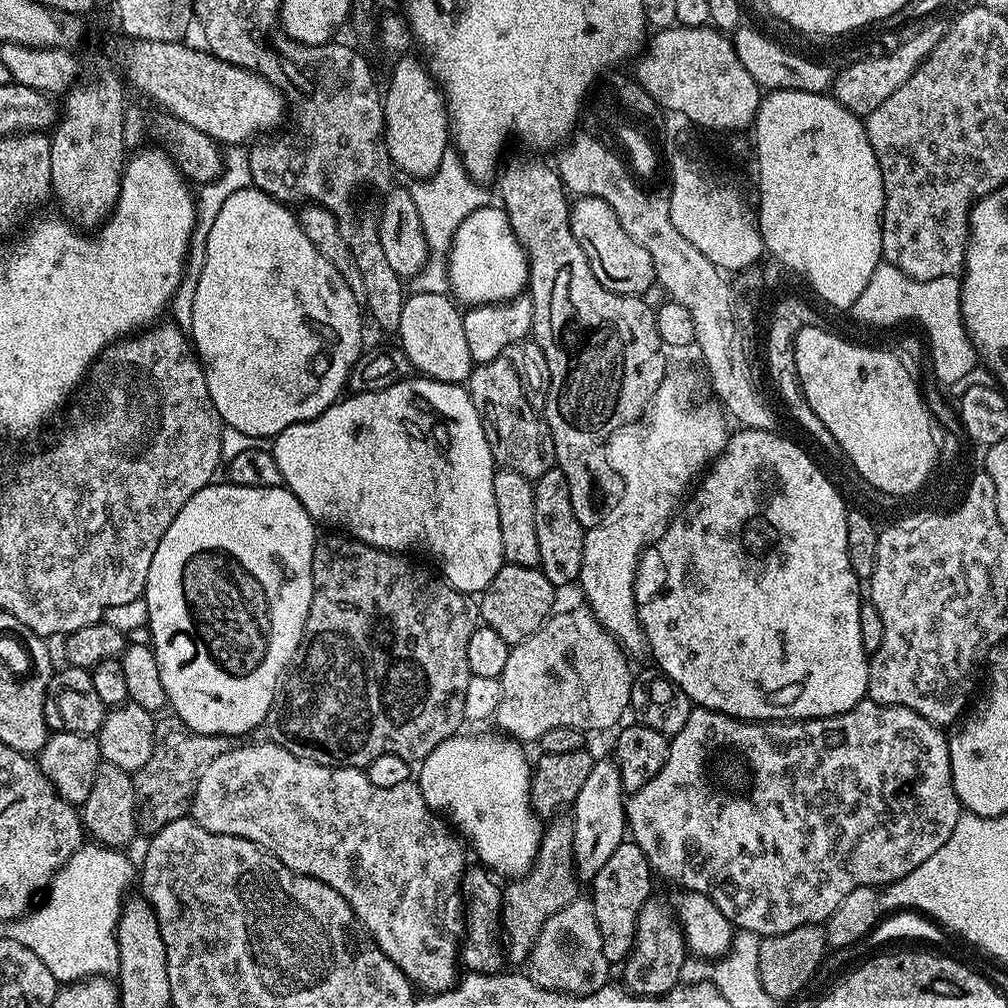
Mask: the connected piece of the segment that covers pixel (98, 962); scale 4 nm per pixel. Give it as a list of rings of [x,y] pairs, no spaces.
[[[95,842],[85,843],[56,871],[56,877],[48,885],[46,895],[43,897],[44,904],[37,903],[20,919],[9,920],[3,925],[3,939],[22,942],[26,950],[34,950],[34,954],[42,958],[46,970],[50,970],[50,974],[54,974],[54,978],[61,985],[75,984],[78,980],[89,978],[115,977],[120,971],[118,942],[116,941],[120,905],[122,897],[129,891],[127,888],[131,884],[133,887],[138,880],[137,865],[135,863],[132,865],[131,858],[123,856],[124,854],[123,851],[106,848]]]

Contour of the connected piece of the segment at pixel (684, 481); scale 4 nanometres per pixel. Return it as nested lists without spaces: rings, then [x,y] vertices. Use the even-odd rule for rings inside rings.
[[[680,372],[674,373],[673,376],[672,373],[665,375],[652,396],[651,404],[637,423],[622,426],[614,430],[614,434],[610,434],[606,445],[608,464],[624,479],[624,489],[620,492],[620,501],[605,516],[601,515],[596,525],[584,533],[578,588],[584,591],[584,596],[588,599],[585,600],[587,607],[591,608],[600,625],[619,642],[625,653],[643,653],[646,648],[634,594],[636,568],[640,564],[640,556],[666,531],[670,521],[677,515],[682,501],[689,495],[694,481],[720,455],[729,435],[729,429],[724,429],[723,422],[714,413],[700,412],[699,406],[688,397],[688,380]]]

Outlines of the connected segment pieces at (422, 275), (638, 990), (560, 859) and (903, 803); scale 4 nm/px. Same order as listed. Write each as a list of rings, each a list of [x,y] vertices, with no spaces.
[[[454,150],[444,153],[442,162],[433,176],[420,178],[411,185],[410,191],[414,198],[414,206],[418,206],[418,214],[422,218],[422,230],[428,243],[428,260],[417,276],[411,277],[412,292],[422,294],[445,294],[448,287],[448,252],[452,248],[452,239],[463,222],[475,208],[485,203],[484,192],[479,183],[472,179],[460,156]]]
[[[659,895],[648,897],[642,910],[638,914],[636,923],[636,946],[622,961],[624,968],[623,987],[633,996],[664,996],[671,988],[680,984],[680,975],[685,960],[690,953],[684,939],[684,931],[676,919],[675,911],[664,900],[659,900]]]
[[[560,814],[547,821],[540,838],[540,849],[531,868],[523,876],[513,879],[509,888],[503,889],[504,905],[500,922],[506,956],[511,963],[513,960],[514,963],[523,965],[532,953],[532,943],[538,938],[546,918],[550,918],[550,914],[558,914],[562,906],[577,899],[578,892],[572,885],[575,866],[572,818],[571,815]]]
[[[867,698],[861,700],[860,703],[842,714],[823,716],[821,720],[770,720],[767,722],[757,722],[755,720],[739,720],[709,708],[693,707],[690,718],[686,718],[686,726],[682,726],[682,730],[678,730],[678,734],[669,739],[666,762],[662,766],[662,770],[658,770],[658,774],[654,774],[654,778],[650,778],[650,782],[646,782],[646,786],[642,786],[638,791],[631,793],[624,805],[627,831],[630,833],[631,839],[642,850],[642,854],[646,854],[648,864],[659,879],[661,876],[662,879],[669,880],[672,884],[677,884],[677,889],[680,890],[706,894],[706,898],[710,898],[710,902],[714,902],[714,906],[718,906],[718,910],[722,910],[722,914],[726,914],[728,921],[739,931],[755,932],[761,938],[786,934],[790,930],[798,930],[798,926],[806,926],[807,924],[823,925],[830,918],[830,914],[834,914],[834,910],[838,910],[838,902],[842,902],[842,898],[846,898],[846,894],[850,894],[850,890],[887,886],[893,884],[898,878],[910,874],[910,870],[914,870],[914,866],[922,866],[922,862],[926,862],[926,858],[930,858],[930,854],[934,854],[934,850],[939,850],[942,847],[942,842],[946,842],[946,838],[950,838],[950,834],[954,834],[954,826],[958,826],[958,818],[961,814],[960,799],[958,794],[954,794],[954,782],[950,774],[950,750],[948,749],[947,735],[937,725],[931,724],[929,720],[922,718],[922,714],[918,714],[914,710],[899,708],[893,704],[881,706]]]

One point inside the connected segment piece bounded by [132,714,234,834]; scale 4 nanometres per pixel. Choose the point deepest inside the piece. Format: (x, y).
(164, 786)

